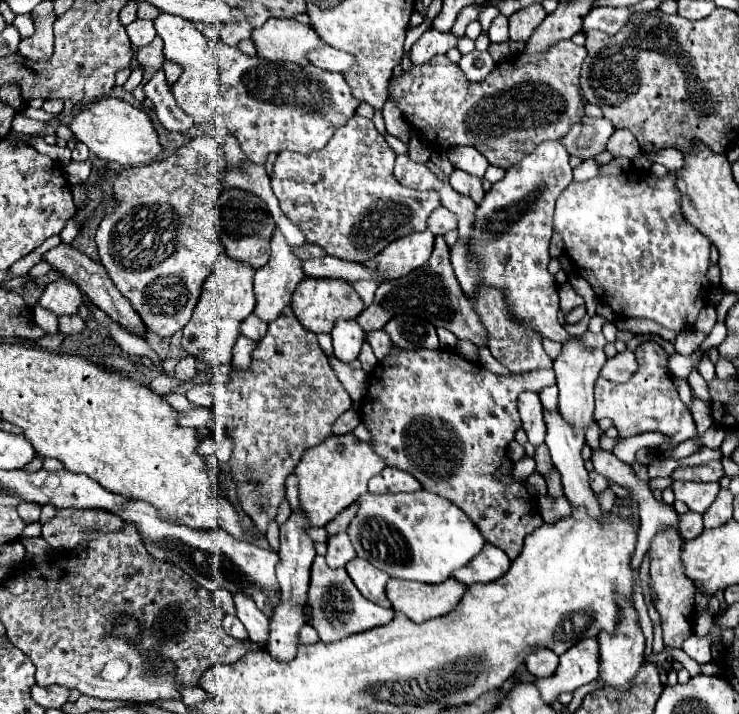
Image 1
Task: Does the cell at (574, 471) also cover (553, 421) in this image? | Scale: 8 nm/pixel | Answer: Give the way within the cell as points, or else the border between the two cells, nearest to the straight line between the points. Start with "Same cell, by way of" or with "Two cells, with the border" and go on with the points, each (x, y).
Same cell, by way of (562, 446)

